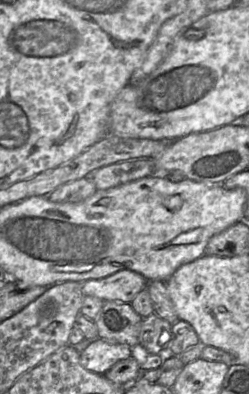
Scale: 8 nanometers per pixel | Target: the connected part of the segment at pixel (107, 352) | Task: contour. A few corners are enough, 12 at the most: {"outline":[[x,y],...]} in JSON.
{"outline":[[97,338],[80,353],[80,364],[103,375],[133,356],[128,345]]}

